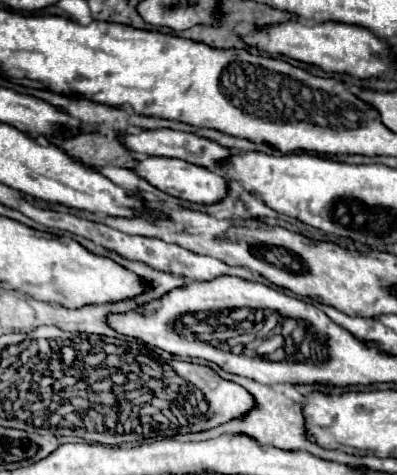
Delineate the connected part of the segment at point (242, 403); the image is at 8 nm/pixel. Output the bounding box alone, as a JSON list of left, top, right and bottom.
[171,360,254,432]

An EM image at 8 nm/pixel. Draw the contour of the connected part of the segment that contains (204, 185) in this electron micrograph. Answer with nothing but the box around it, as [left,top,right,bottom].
[134,156,228,204]

